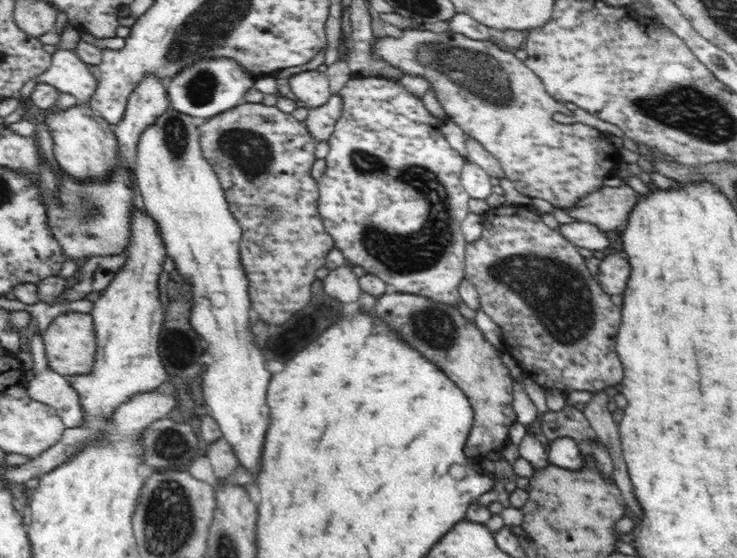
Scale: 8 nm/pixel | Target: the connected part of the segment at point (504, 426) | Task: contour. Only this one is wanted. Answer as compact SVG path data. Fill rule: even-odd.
M392 291L377 298L374 311L388 327L392 327L392 331L400 332L398 336L404 338L410 346L422 346L418 348L418 352L430 359L430 362L433 362L440 370L444 370L444 374L448 374L450 380L454 380L466 394L474 411L474 420L465 444L465 455L474 462L482 459L489 452L502 449L508 442L508 428L517 422L513 410L514 380L510 375L510 369L502 362L501 353L490 342L487 342L475 322L468 321L456 307L448 304L435 303L434 300L423 298L418 294Z

